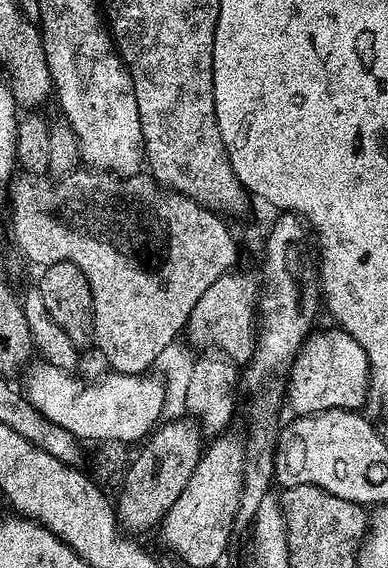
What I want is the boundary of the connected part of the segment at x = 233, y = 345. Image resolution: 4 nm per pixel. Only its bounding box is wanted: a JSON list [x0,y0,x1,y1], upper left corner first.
[188,269,258,364]

